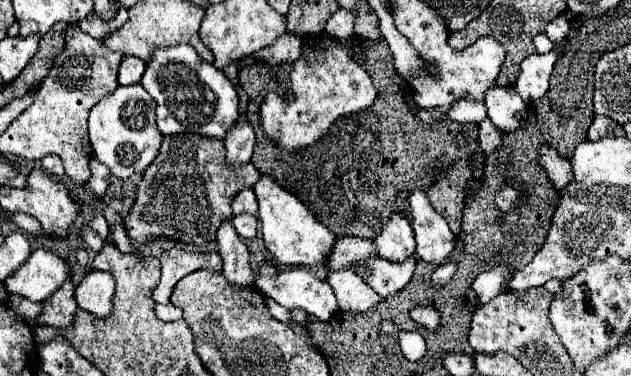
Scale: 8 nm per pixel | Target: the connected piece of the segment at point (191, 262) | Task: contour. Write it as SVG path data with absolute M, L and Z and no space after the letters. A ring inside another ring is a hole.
M172 248L160 258L162 266L162 276L158 286L154 288L154 302L168 304L170 294L178 280L182 280L186 274L194 270L212 270L212 272L222 272L222 258L218 252L206 252L206 254L196 254L196 252L184 252L178 248Z

